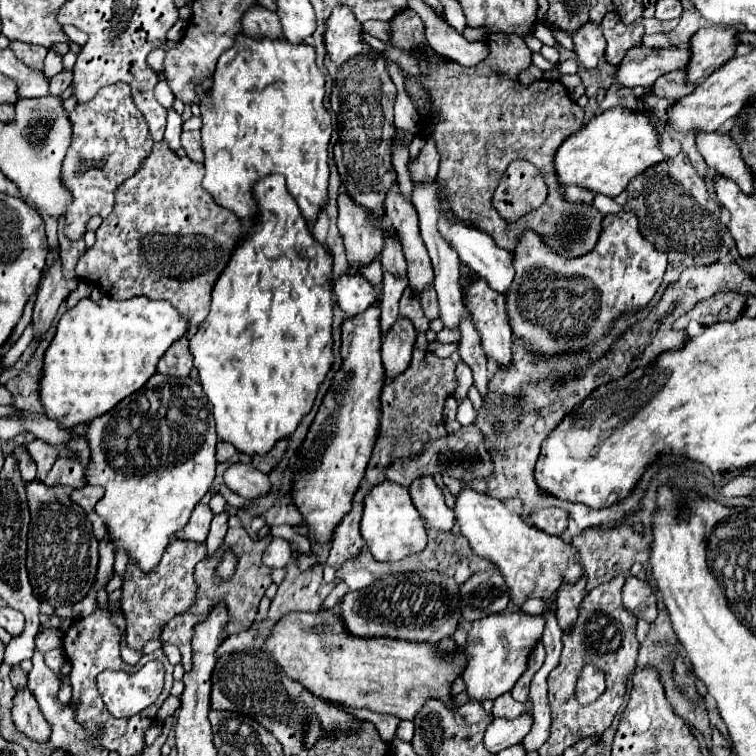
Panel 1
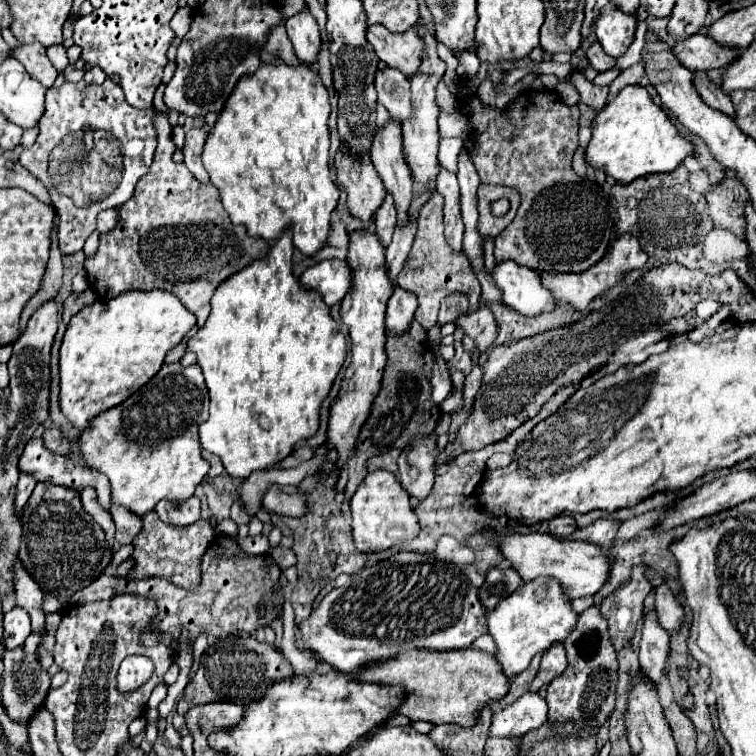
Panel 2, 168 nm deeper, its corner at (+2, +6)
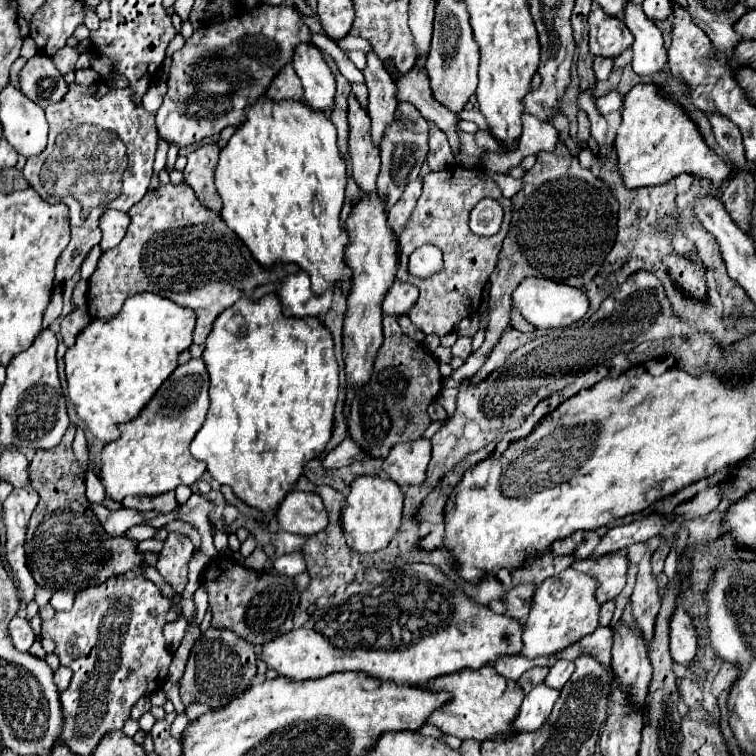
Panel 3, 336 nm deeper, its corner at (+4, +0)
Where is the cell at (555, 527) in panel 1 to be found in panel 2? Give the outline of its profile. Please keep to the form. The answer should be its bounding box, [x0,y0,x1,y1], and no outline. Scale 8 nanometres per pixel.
[548,513,576,537]

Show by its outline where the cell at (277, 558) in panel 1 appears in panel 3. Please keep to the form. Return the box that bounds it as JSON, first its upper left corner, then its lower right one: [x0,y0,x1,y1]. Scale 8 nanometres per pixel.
[274,553,306,577]

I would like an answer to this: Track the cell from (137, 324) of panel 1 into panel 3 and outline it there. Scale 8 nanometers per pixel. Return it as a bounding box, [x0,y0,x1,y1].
[66,293,196,443]

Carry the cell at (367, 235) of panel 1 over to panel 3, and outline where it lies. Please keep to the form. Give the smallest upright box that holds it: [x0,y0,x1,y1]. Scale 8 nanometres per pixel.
[348,95,380,193]

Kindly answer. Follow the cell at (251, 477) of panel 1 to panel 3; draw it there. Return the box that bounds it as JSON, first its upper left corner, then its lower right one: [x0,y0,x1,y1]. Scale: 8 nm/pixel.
[276,491,328,537]

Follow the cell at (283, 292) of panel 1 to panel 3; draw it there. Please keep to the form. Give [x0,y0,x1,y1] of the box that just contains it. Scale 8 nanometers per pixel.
[190,295,338,527]

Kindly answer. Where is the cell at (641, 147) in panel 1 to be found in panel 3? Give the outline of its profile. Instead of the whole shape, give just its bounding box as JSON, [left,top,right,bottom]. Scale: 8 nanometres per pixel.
[614,83,732,189]

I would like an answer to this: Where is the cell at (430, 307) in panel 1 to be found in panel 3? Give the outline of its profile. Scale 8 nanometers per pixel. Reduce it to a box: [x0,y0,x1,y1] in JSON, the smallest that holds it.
[396,165,512,337]

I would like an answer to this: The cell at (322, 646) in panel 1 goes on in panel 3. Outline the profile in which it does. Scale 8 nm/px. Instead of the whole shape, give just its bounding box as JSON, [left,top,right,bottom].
[422,667,524,741]

